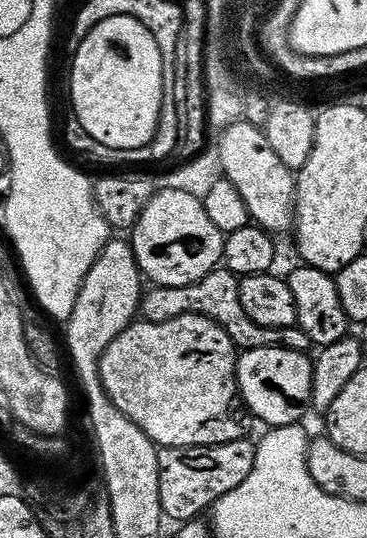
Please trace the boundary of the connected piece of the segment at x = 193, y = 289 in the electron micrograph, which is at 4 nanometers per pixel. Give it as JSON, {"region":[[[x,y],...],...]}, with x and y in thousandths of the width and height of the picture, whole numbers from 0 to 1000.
{"region":[[[594,496],[578,500],[564,511],[553,511],[553,519],[542,519],[531,526],[510,526],[488,533],[431,530],[425,533],[398,535],[381,556],[381,587],[401,597],[444,600],[444,593],[477,593],[477,586],[529,582],[531,586],[553,586],[564,593],[597,600],[597,608],[608,608],[608,615],[619,615],[619,623],[632,630],[649,651],[665,652],[670,649],[692,649],[695,645],[771,645],[774,649],[801,649],[817,656],[834,654],[845,647],[842,632],[837,630],[837,623],[826,623],[826,615],[812,612],[807,604],[796,604],[793,608],[706,608],[706,600],[695,600],[687,593],[673,593],[673,578],[662,578],[662,569],[651,565],[649,520],[646,509],[627,504],[627,500]]]}

